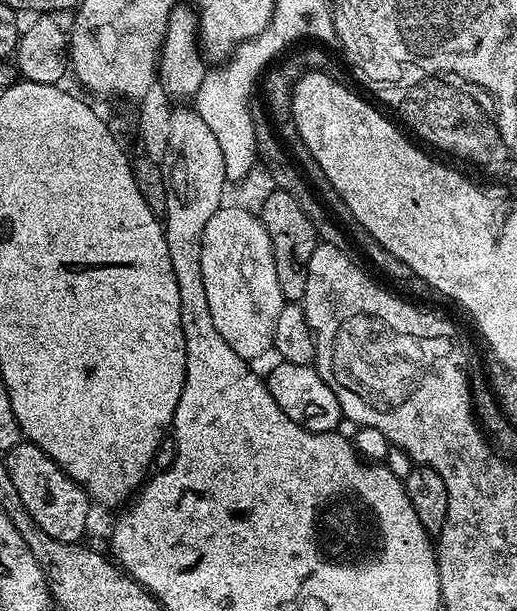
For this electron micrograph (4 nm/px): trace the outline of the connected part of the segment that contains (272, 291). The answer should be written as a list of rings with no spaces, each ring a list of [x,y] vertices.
[[[232,206],[221,207],[211,222],[207,222],[207,230],[203,230],[201,265],[207,306],[211,306],[211,322],[215,322],[215,330],[219,330],[223,342],[250,362],[270,355],[275,321],[287,301],[279,290],[271,238],[260,215]]]

